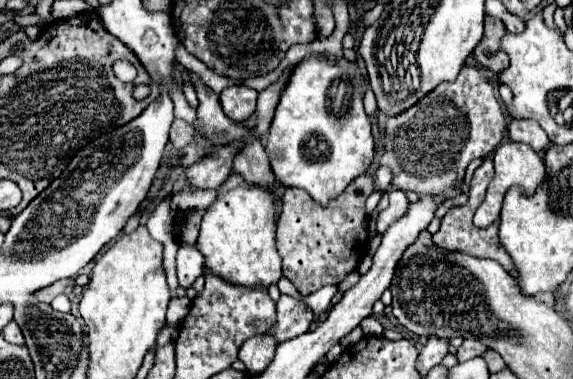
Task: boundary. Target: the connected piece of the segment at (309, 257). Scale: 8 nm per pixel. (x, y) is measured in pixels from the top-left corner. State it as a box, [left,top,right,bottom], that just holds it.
[276,173,374,295]

